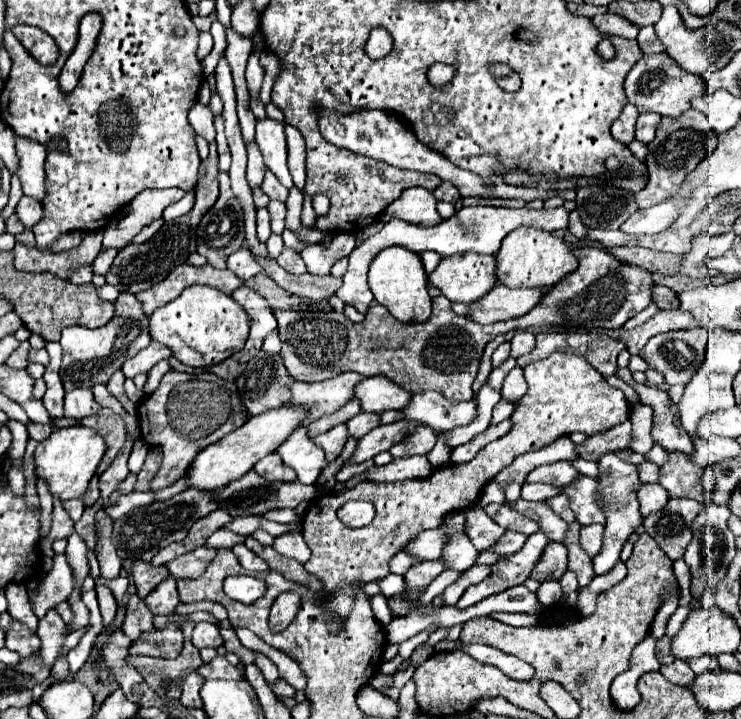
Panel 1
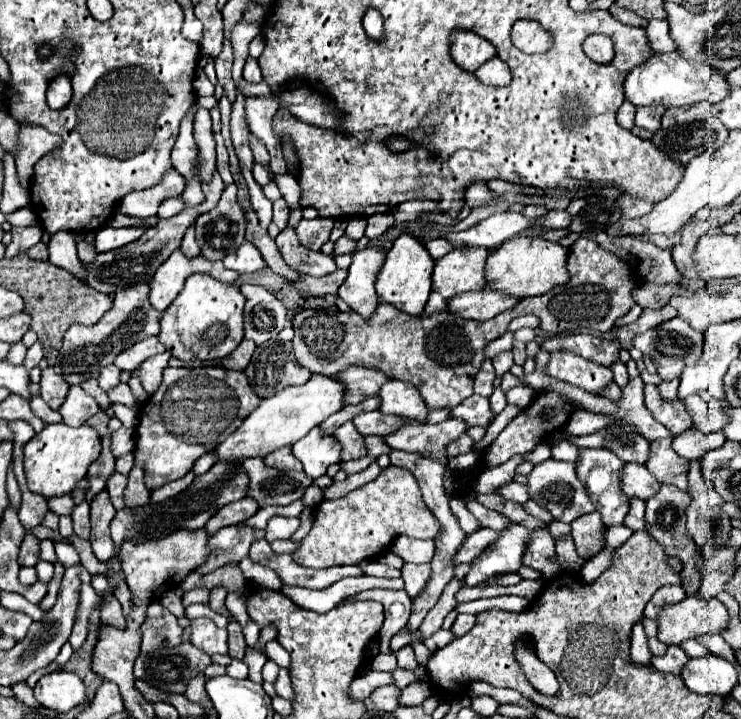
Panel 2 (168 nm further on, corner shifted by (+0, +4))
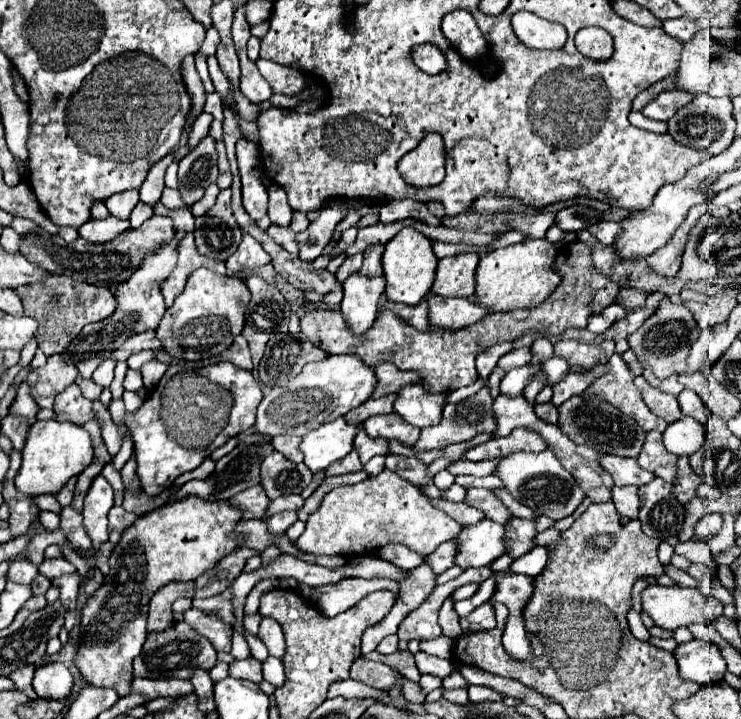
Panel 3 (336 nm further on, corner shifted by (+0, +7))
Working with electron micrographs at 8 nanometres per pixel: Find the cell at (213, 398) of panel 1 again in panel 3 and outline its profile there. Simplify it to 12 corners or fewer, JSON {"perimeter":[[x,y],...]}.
{"perimeter":[[232,363],[170,365],[126,415],[146,495],[250,429],[262,389]]}

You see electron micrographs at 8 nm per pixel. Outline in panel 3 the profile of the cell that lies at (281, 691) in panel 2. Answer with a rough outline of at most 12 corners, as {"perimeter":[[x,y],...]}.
{"perimeter":[[268,657],[262,673],[274,687],[284,685],[284,665],[280,659]]}

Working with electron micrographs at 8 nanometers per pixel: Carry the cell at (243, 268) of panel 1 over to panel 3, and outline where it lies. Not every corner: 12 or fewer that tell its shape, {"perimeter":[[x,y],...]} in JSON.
{"perimeter":[[244,235],[226,261],[228,275],[258,269],[270,255],[254,237]]}

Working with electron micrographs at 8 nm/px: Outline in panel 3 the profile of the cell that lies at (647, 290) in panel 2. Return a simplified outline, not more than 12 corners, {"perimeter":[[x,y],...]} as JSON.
{"perimeter":[[620,289],[618,303],[624,309],[642,307],[646,293]]}

